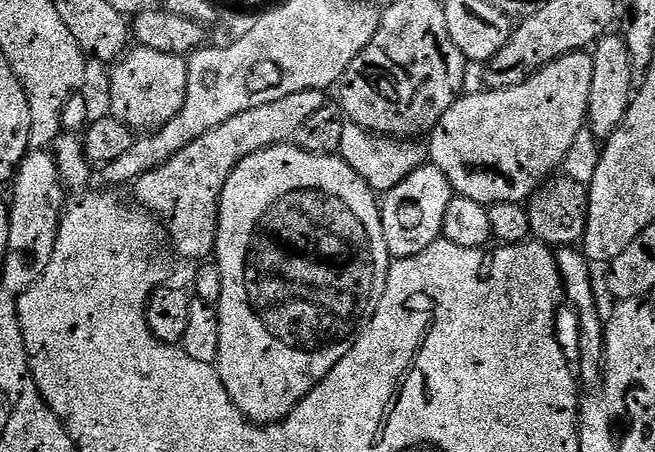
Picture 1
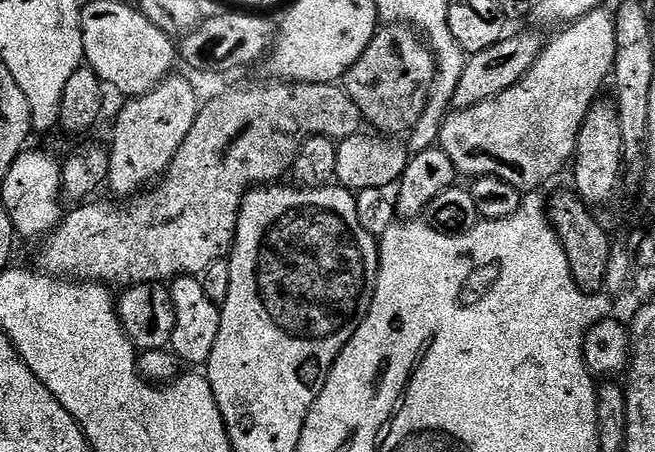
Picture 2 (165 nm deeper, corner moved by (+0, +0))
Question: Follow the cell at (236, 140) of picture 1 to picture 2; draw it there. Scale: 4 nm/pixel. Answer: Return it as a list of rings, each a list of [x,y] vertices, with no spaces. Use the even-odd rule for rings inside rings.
[[[272,82],[276,84],[256,84],[253,88],[236,88],[233,92],[224,92],[221,96],[213,98],[209,104],[205,103],[196,115],[194,126],[190,126],[190,134],[186,134],[186,142],[174,154],[174,162],[170,162],[168,171],[160,177],[155,186],[125,199],[115,208],[112,204],[92,204],[84,202],[72,213],[65,215],[53,232],[48,233],[46,239],[39,245],[40,264],[45,273],[57,278],[71,280],[73,282],[95,282],[105,286],[131,286],[133,284],[158,284],[171,282],[177,276],[199,277],[206,270],[206,266],[214,266],[214,262],[225,259],[231,253],[236,241],[236,227],[238,226],[238,214],[244,201],[244,195],[257,186],[272,186],[277,183],[280,175],[291,169],[293,162],[298,158],[302,146],[312,136],[325,136],[334,141],[342,141],[348,136],[357,135],[361,131],[362,117],[356,103],[349,98],[347,91],[336,84],[293,84],[291,82]]]

